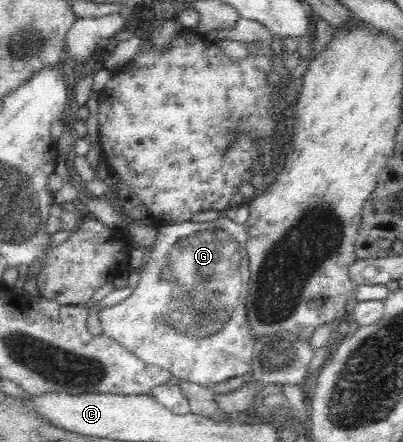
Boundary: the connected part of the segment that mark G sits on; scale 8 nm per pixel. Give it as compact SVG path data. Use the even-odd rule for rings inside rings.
M222 214L221 217L210 222L185 221L175 224L161 224L156 228L158 236L154 245L147 249L147 257L144 264L138 266L140 272L139 282L131 295L121 303L97 308L99 322L103 333L125 346L132 354L141 361L149 365L156 365L166 371L172 372L172 378L181 381L196 383L205 387L212 387L219 382L242 376L246 372L251 372L253 367L253 348L256 343L254 333L248 325L248 317L245 307L245 295L249 292L249 256L247 251L248 229L246 224L235 224L230 218Z

